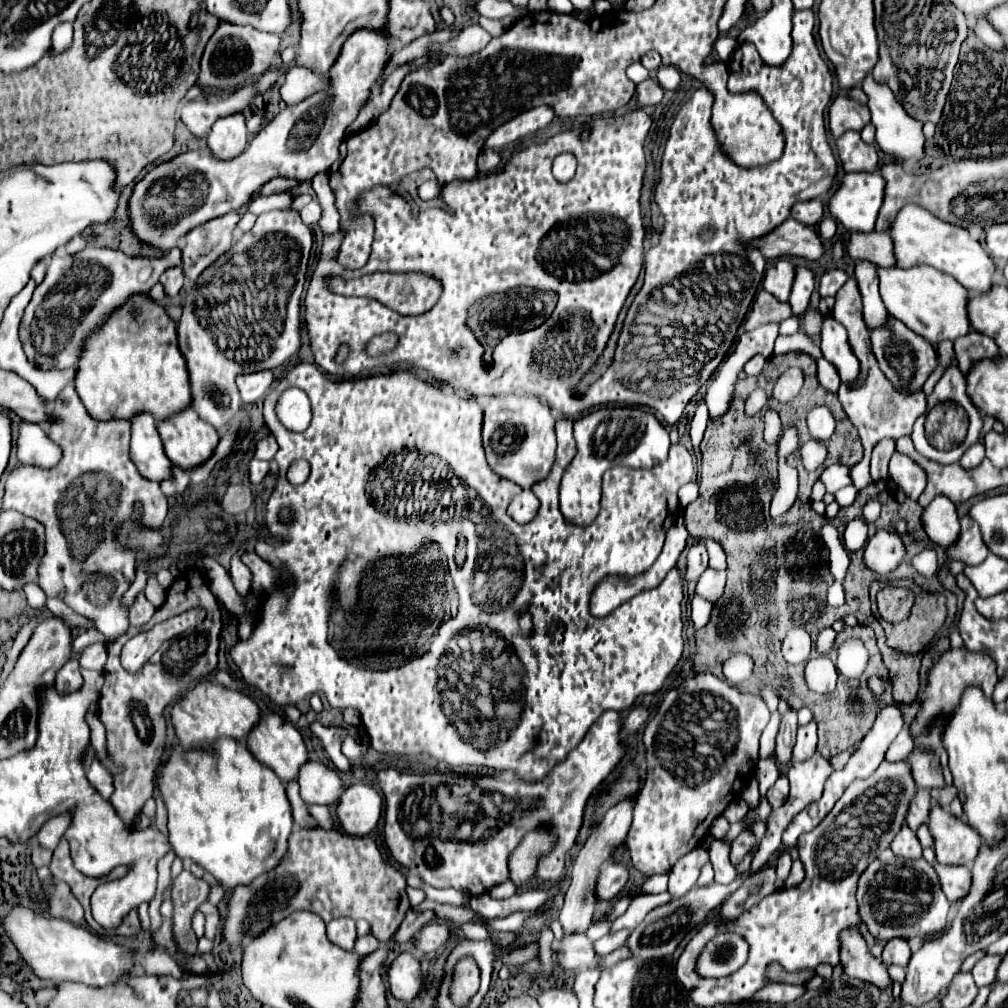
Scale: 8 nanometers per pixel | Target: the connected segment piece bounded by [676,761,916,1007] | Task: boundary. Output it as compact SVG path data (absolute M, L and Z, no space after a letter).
M884 761L868 779L852 781L822 823L798 839L796 847L806 869L804 881L794 889L778 889L770 893L764 901L742 913L734 923L724 925L726 929L732 929L732 933L740 933L750 945L748 961L736 973L718 979L700 977L696 973L696 957L700 957L700 949L704 949L708 937L718 931L714 919L690 939L676 963L676 977L688 991L690 999L698 1007L714 1007L718 1003L738 1003L740 999L748 999L764 987L764 969L770 961L780 961L780 965L790 973L814 969L820 963L838 965L838 933L846 925L860 925L854 897L858 877L868 863L880 855L880 851L890 847L890 841L904 825L914 791L914 779L906 761Z

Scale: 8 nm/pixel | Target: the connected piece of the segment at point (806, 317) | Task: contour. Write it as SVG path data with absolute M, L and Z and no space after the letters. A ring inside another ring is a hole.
M808 309L802 317L800 317L800 329L810 335L810 337L816 337L820 333L820 325L822 325L824 317L818 313L818 311L812 311Z

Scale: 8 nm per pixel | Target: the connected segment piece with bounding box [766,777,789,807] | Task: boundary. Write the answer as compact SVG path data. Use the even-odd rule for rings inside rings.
M786 777L778 778L778 781L768 789L768 793L766 793L766 799L768 799L768 803L772 805L772 807L776 807L776 803L774 801L770 801L770 799L786 799L786 795L789 795L789 782ZM768 793L770 793L770 797L768 797Z

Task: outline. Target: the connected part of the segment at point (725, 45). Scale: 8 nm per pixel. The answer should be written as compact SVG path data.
M719 36L719 38L714 44L718 56L726 64L730 61L734 51L739 47L739 43L737 41L728 41L728 40L729 40L728 37Z

